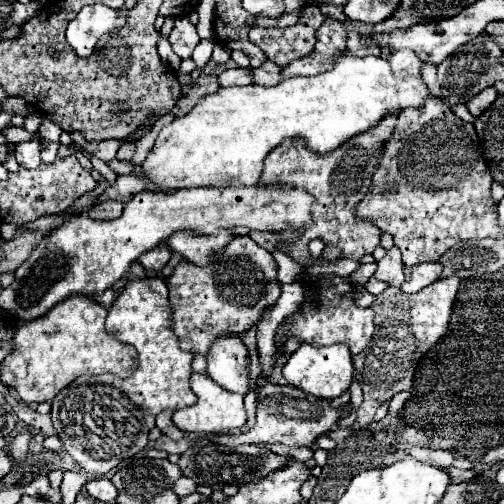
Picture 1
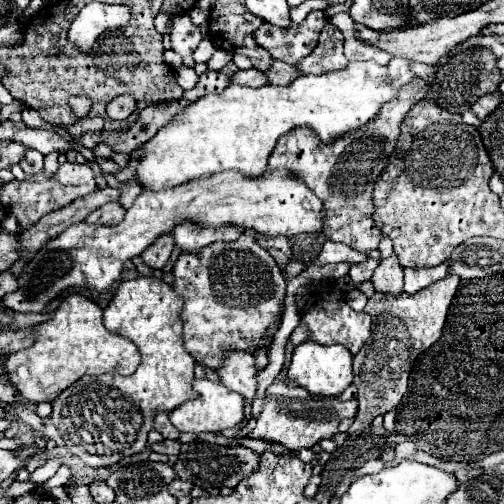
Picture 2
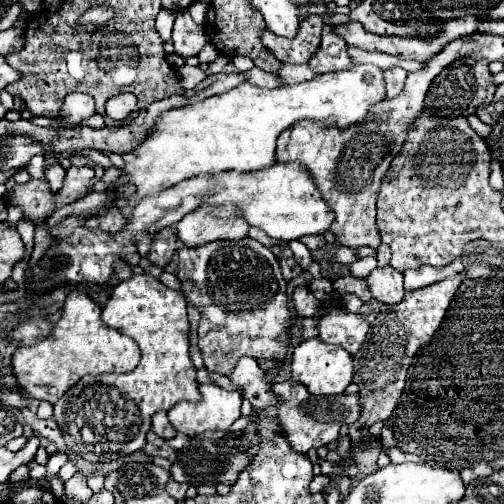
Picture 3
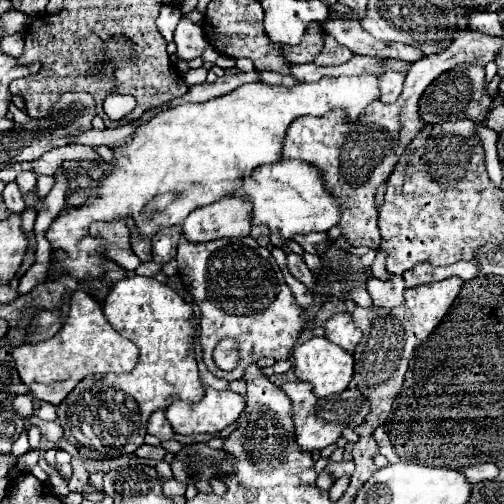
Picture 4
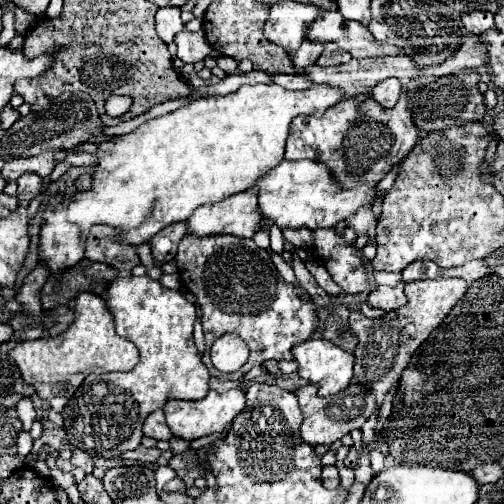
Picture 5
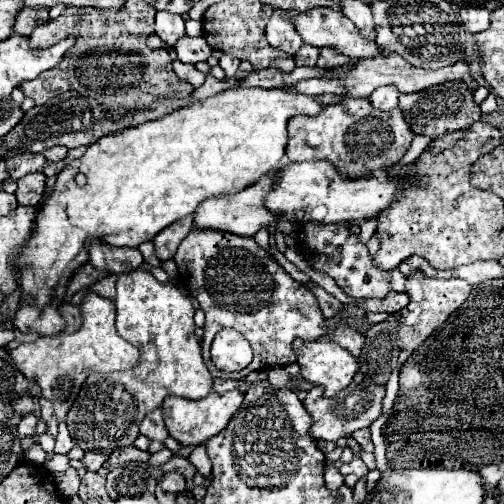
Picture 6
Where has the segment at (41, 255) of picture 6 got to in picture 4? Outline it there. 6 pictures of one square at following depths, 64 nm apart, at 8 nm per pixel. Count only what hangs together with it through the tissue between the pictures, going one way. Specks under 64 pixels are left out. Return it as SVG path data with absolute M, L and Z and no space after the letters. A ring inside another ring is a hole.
M364 74L364 76L338 76L338 78L324 78L312 84L296 84L292 88L286 86L268 86L268 84L244 84L230 94L224 94L220 98L212 98L208 102L200 104L182 104L170 110L164 110L156 114L150 122L142 124L132 138L128 138L126 146L114 148L114 170L110 176L104 176L96 194L88 198L88 202L80 208L72 208L66 216L60 216L52 222L50 230L46 232L46 238L52 244L52 250L64 250L72 256L76 254L76 244L82 236L88 234L88 226L94 220L116 220L132 216L138 232L142 236L154 236L164 226L176 226L182 224L184 218L195 209L209 205L210 202L222 198L228 194L234 186L234 182L240 176L248 176L254 168L272 164L280 160L282 140L284 132L290 126L292 120L300 116L324 116L334 110L344 110L346 120L356 120L368 104L372 104L376 98L380 98L378 88L378 76ZM164 192L178 192L178 198L174 204L158 213L152 220L142 222L138 214L142 212L144 204L152 200L156 194Z

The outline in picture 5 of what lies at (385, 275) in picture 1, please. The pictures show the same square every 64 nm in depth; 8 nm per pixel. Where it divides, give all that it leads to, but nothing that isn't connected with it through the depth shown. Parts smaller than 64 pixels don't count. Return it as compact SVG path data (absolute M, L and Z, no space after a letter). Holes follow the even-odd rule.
M400 282L400 284L396 284L396 286L376 286L376 288L368 294L368 304L370 304L372 308L382 308L382 310L386 310L386 312L404 306L404 304L406 304L404 282Z

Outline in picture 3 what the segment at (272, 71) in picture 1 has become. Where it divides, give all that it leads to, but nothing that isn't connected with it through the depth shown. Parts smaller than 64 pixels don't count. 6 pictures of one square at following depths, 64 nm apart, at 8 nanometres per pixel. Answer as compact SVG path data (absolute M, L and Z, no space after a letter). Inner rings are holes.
M282 64L276 76L280 78L282 86L292 86L302 80L310 80L316 72L308 64Z

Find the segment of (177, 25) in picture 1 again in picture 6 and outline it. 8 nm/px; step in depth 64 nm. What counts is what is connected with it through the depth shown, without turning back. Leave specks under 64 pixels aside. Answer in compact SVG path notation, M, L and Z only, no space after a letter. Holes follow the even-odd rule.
M182 36L176 46L174 46L176 54L178 54L178 60L180 62L186 62L186 64L196 64L196 62L206 62L212 54L212 48L208 46L206 38L204 36Z

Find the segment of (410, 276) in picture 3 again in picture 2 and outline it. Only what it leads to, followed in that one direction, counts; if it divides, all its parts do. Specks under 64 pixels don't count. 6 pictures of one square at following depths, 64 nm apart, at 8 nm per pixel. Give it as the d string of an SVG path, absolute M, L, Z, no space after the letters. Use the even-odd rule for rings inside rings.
M448 264L438 266L420 266L420 268L404 268L404 292L416 294L418 290L442 280L448 274Z

